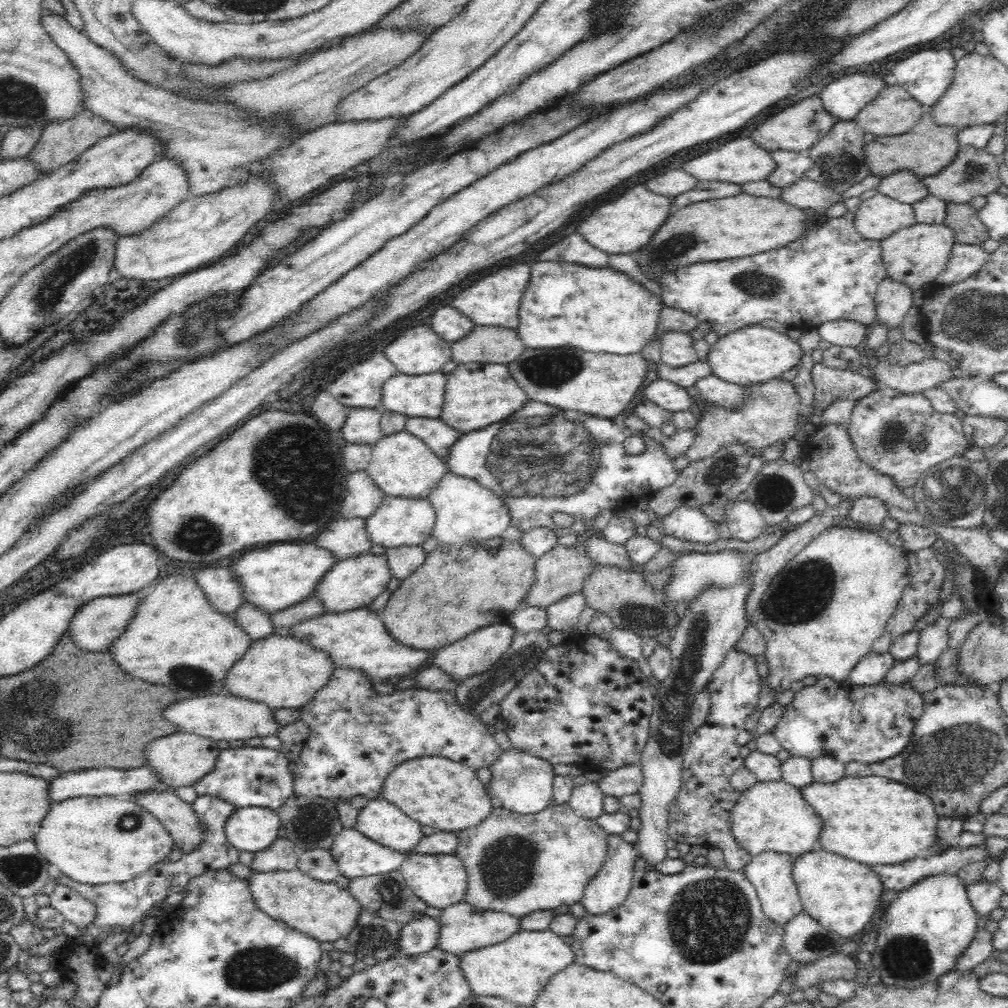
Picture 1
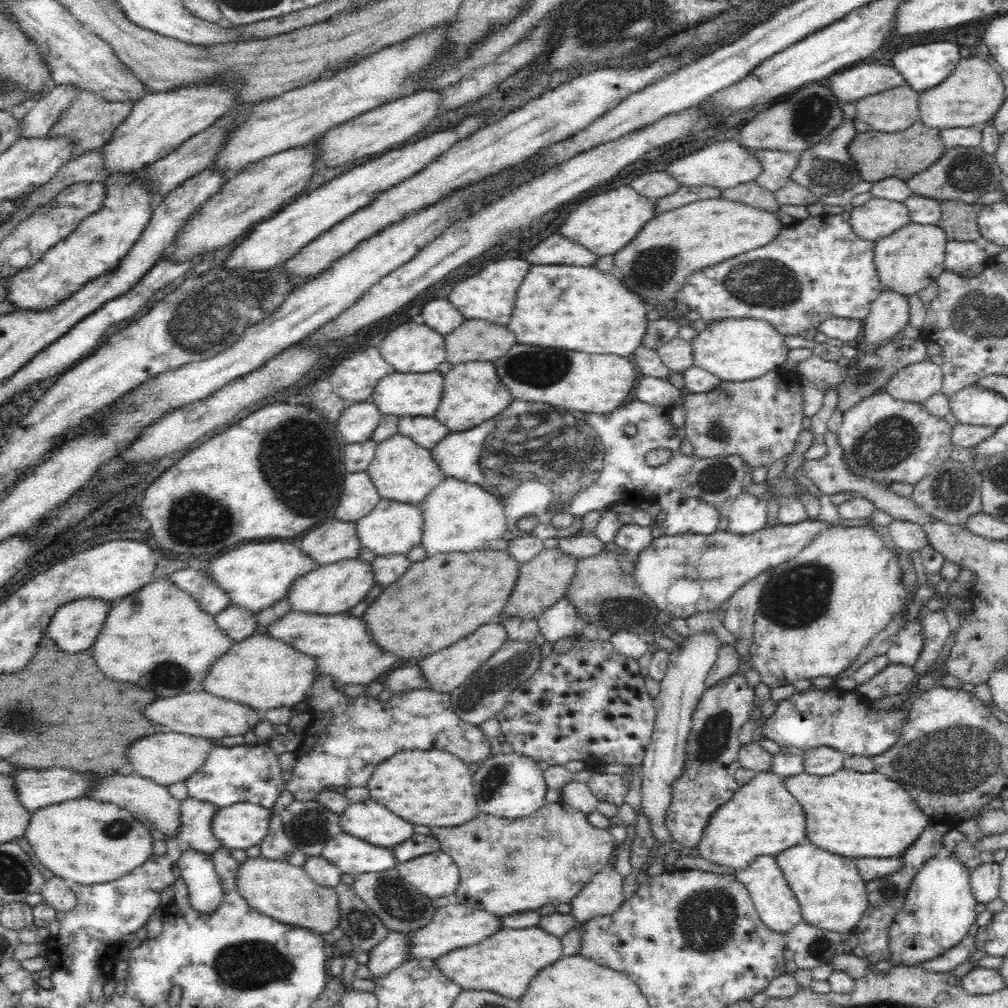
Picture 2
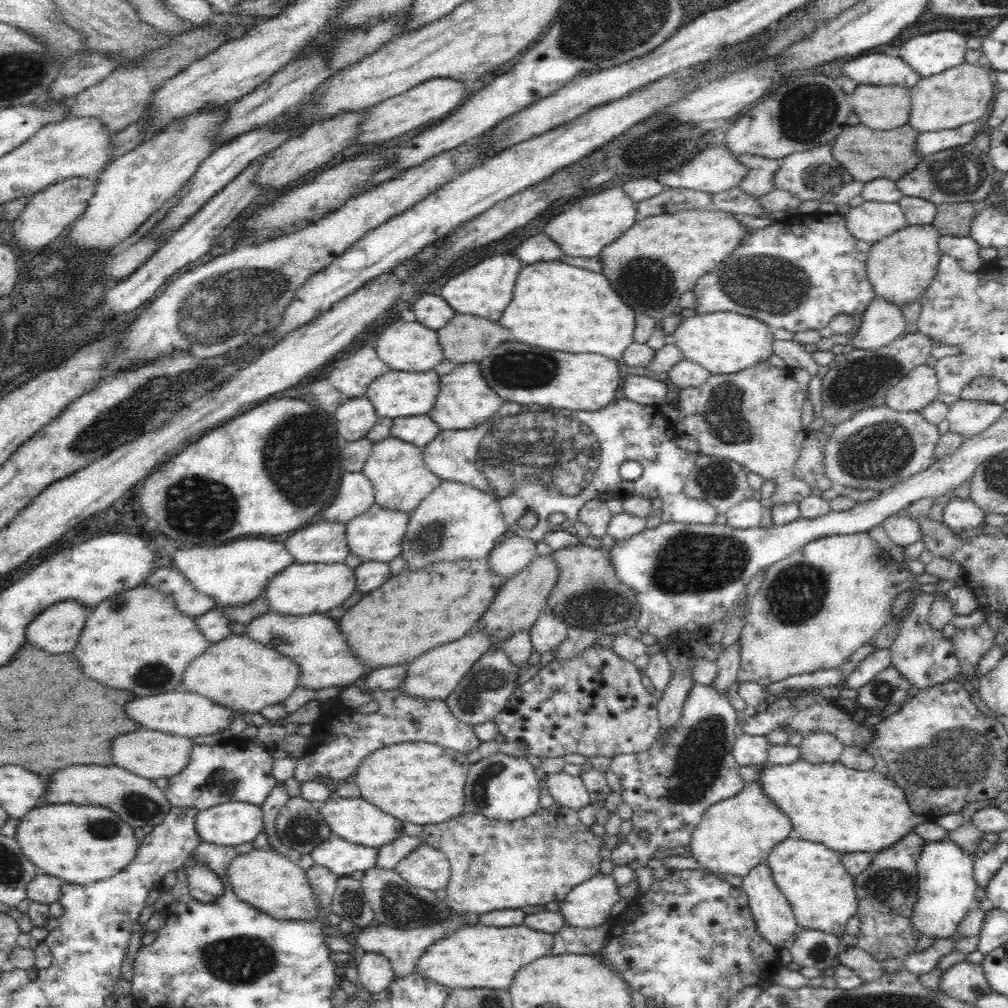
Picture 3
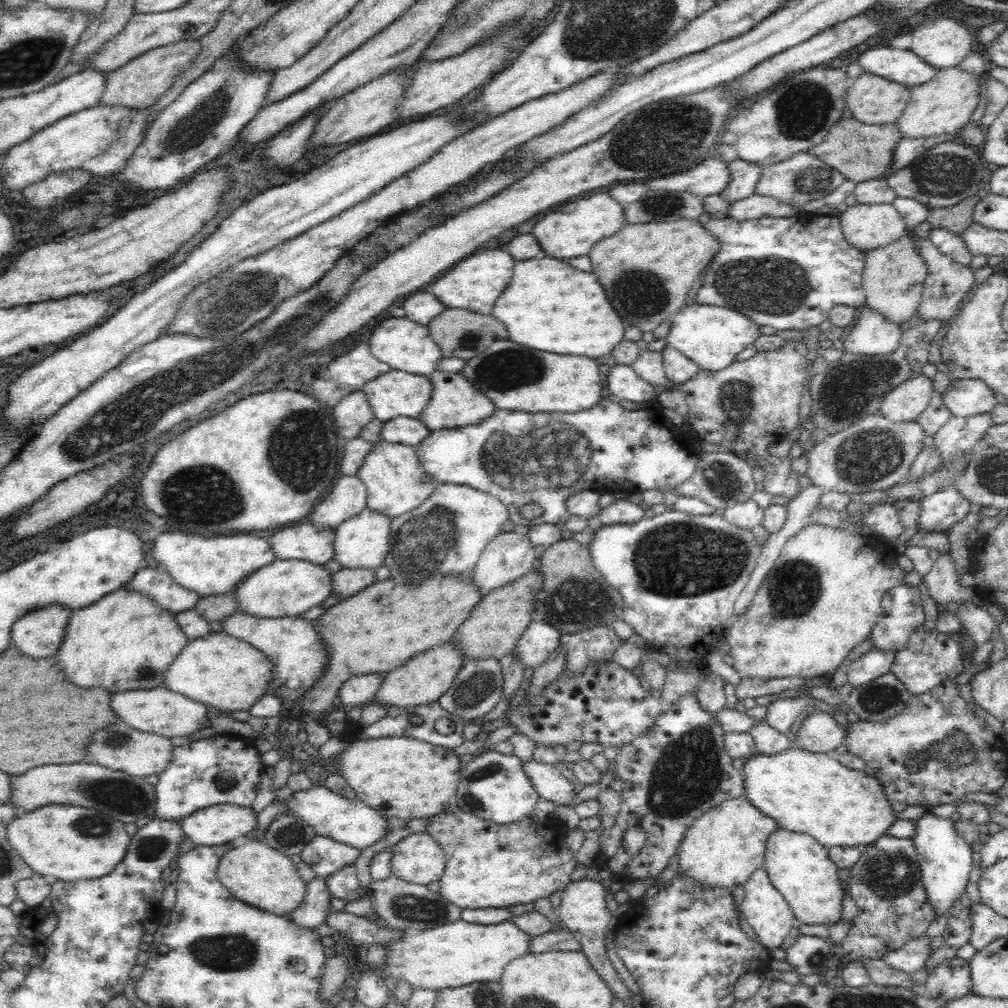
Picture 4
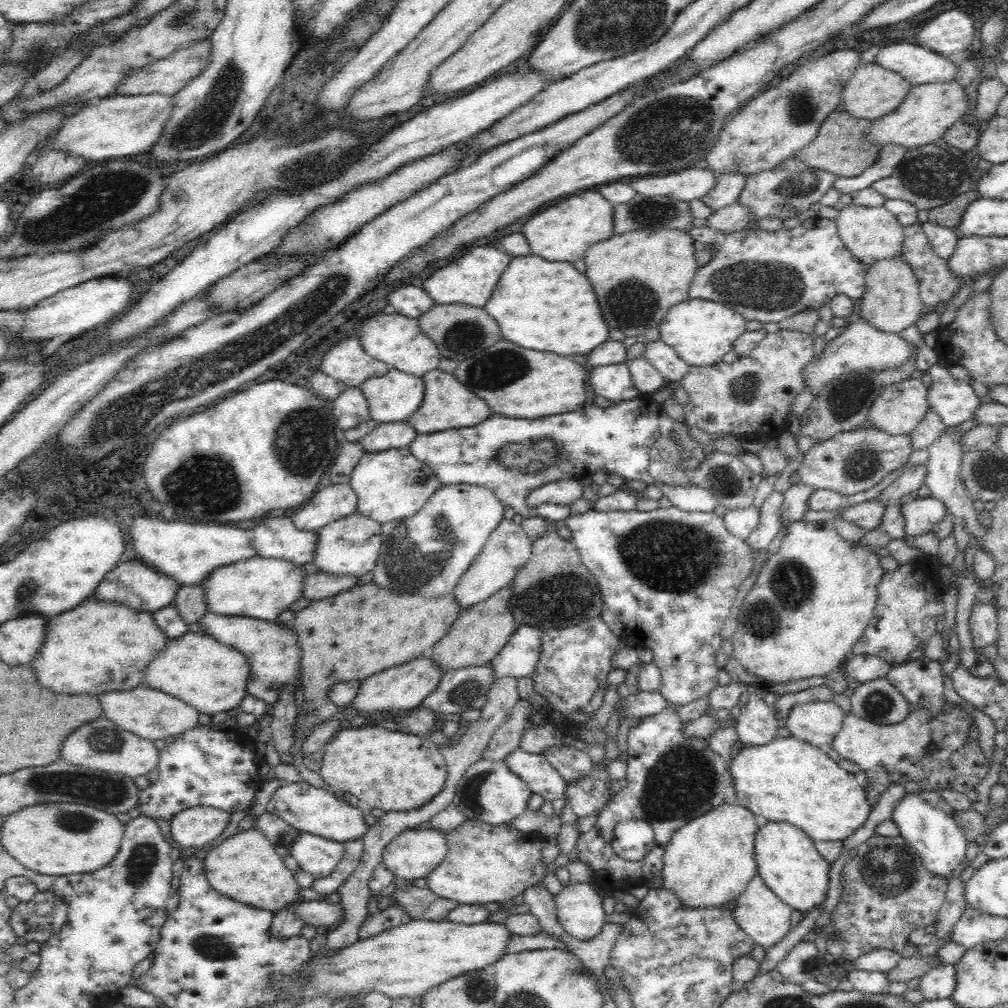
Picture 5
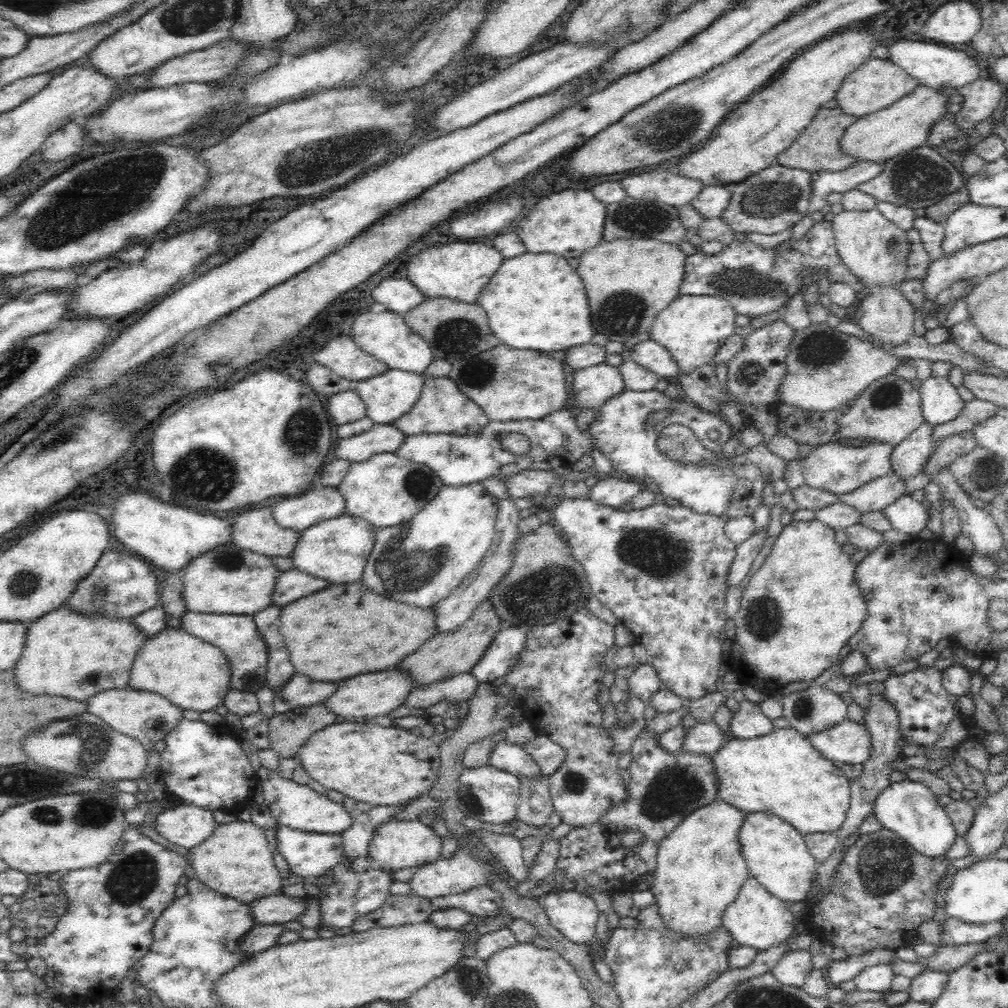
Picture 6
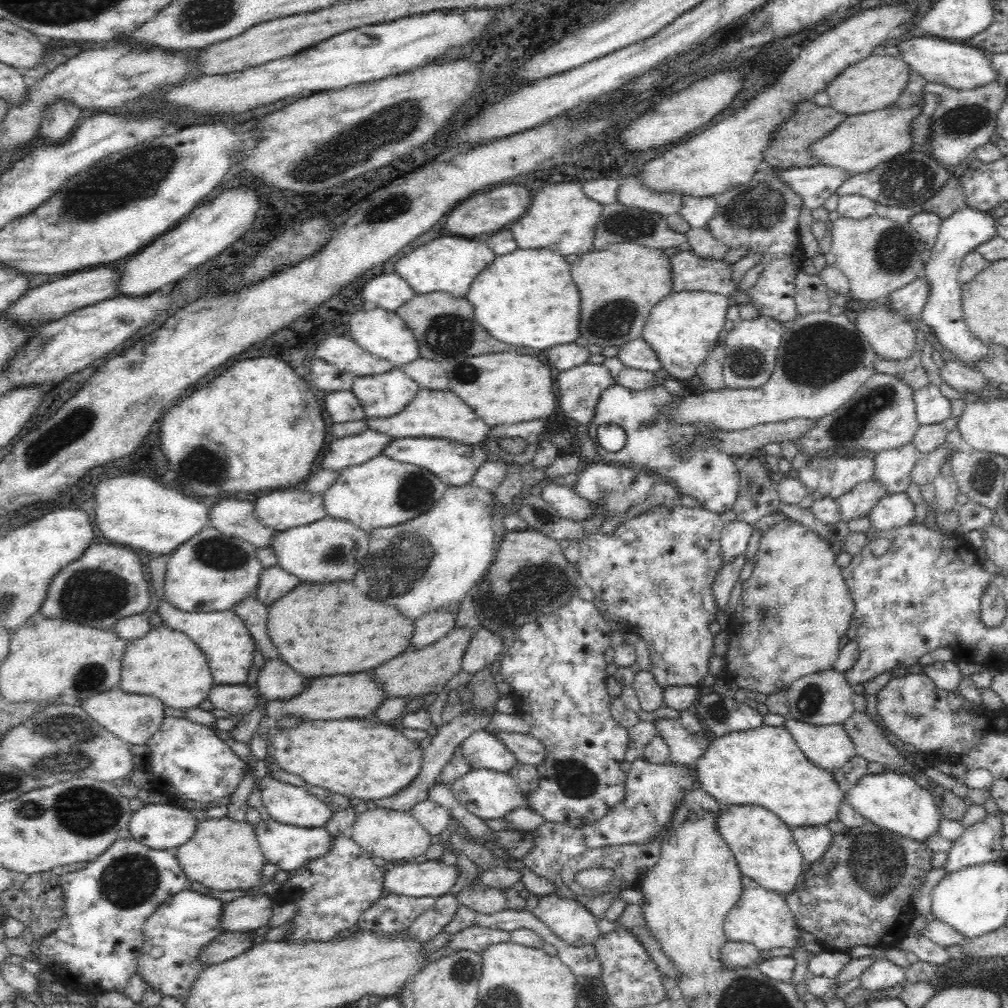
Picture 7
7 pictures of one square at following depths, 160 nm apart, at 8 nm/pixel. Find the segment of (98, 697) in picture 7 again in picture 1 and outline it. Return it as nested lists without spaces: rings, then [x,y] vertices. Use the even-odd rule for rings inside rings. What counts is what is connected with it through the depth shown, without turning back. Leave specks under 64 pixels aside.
[[[212,694],[196,696],[184,700],[175,700],[162,710],[164,719],[176,725],[180,730],[203,736],[215,741],[219,740],[246,740],[253,736],[272,736],[277,734],[281,727],[274,718],[273,709],[268,705],[238,696]]]

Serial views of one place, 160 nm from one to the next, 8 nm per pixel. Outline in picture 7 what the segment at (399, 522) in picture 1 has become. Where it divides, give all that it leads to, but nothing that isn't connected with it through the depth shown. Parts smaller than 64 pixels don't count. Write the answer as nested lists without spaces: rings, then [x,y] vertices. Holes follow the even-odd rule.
[[[325,517],[302,527],[275,531],[269,548],[276,555],[276,564],[301,581],[352,581],[368,555],[369,534],[346,520]]]

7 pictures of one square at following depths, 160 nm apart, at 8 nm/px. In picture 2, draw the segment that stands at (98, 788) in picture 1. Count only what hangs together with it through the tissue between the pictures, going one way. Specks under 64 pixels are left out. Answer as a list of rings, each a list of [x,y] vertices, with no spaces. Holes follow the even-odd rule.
[[[66,768],[18,770],[12,774],[16,799],[31,814],[51,804],[84,796],[94,773],[76,773]]]

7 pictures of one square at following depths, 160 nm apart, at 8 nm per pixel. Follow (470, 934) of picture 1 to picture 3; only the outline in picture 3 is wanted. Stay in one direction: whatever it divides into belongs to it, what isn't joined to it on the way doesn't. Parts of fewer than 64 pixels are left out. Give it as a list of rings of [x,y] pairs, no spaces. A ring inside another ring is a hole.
[[[459,913],[452,915],[443,923],[422,928],[398,928],[392,925],[378,924],[377,926],[364,926],[364,928],[354,928],[356,948],[361,952],[375,952],[386,956],[394,974],[395,979],[402,979],[414,973],[416,961],[424,955],[424,950],[446,936],[448,932],[454,932],[462,924],[478,923],[478,915],[474,913]],[[461,916],[461,917],[460,917]]]

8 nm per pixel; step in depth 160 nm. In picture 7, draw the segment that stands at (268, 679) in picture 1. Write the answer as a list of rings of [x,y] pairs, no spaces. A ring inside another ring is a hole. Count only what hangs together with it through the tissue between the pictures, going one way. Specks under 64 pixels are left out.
[[[166,626],[154,628],[144,636],[127,643],[120,664],[120,682],[118,687],[126,693],[154,696],[160,699],[164,706],[172,706],[178,710],[198,707],[202,700],[208,698],[210,688],[215,684],[210,677],[210,667],[198,645],[188,638],[184,632],[171,630]]]

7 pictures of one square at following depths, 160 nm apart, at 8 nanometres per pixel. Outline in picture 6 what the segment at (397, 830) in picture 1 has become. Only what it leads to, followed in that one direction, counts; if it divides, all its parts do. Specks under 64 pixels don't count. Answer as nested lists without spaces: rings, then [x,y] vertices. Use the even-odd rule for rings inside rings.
[[[260,766],[254,773],[258,775],[264,800],[275,822],[294,830],[320,832],[324,834],[342,834],[350,828],[353,816],[344,808],[343,803],[332,801],[308,785],[298,784],[292,779],[283,778],[276,770]]]

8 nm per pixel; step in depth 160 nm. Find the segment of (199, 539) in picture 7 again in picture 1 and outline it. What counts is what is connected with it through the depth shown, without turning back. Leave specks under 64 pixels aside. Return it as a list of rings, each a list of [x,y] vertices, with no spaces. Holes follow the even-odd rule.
[[[370,552],[337,561],[314,586],[311,596],[320,599],[324,605],[324,612],[328,613],[341,613],[366,607],[378,594],[386,591],[386,584],[390,580],[390,569],[386,562],[385,556],[374,556]]]

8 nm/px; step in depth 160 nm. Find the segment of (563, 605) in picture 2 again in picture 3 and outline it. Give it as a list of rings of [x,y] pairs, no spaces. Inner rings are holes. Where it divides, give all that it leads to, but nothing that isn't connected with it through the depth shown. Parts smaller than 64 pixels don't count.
[[[546,609],[529,630],[532,650],[540,655],[556,651],[557,646],[566,638],[567,625],[553,612]]]

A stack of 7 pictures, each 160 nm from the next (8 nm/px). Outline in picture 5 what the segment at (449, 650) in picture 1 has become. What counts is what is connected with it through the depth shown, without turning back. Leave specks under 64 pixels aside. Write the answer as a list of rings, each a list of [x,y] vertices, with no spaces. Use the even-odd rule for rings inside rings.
[[[426,656],[409,660],[406,664],[386,668],[376,676],[368,676],[360,682],[356,696],[350,700],[350,714],[367,714],[377,710],[392,710],[405,712],[418,707],[418,704],[436,688],[438,680],[442,678],[442,669]]]

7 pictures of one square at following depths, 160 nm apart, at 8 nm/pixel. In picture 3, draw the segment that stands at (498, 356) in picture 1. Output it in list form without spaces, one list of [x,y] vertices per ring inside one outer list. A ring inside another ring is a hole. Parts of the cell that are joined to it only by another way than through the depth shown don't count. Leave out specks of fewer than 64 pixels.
[[[455,312],[450,322],[436,330],[443,355],[456,364],[478,363],[498,344],[512,340],[512,332],[497,321]]]

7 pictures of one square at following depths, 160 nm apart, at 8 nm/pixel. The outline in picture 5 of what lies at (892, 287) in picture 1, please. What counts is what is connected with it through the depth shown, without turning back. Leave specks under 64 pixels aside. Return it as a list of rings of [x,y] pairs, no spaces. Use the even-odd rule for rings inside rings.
[[[860,318],[853,323],[848,323],[848,329],[838,334],[832,340],[826,342],[822,354],[812,356],[812,360],[802,368],[802,381],[804,388],[808,388],[811,394],[816,398],[823,389],[823,386],[841,377],[846,373],[855,373],[860,369],[868,371],[883,371],[884,369],[896,368],[916,353],[918,348],[910,341],[906,341],[902,336],[894,333],[884,333]]]

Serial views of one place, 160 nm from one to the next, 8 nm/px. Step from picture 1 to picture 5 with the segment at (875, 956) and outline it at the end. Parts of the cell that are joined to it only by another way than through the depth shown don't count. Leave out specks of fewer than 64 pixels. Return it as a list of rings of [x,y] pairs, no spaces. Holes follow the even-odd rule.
[[[906,792],[904,798],[894,806],[894,812],[890,819],[896,823],[898,832],[902,838],[914,849],[916,855],[920,856],[926,870],[936,876],[950,878],[950,872],[962,864],[964,852],[966,852],[967,838],[960,830],[955,818],[934,805],[931,805],[918,792]]]

